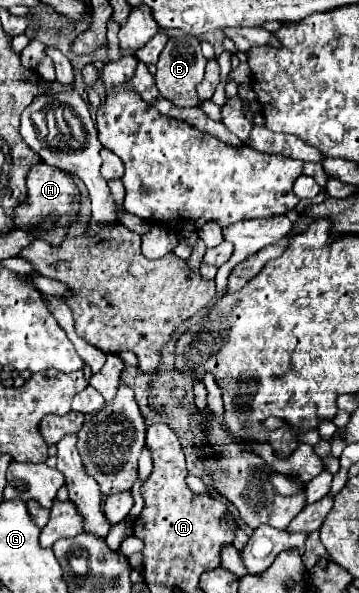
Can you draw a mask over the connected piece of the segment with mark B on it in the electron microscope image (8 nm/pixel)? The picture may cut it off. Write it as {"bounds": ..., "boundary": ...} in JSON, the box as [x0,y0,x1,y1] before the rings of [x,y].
{"bounds":[155,35,207,107],"boundary":[[[179,35],[179,37],[171,37],[165,45],[165,49],[161,51],[161,57],[157,61],[157,73],[155,73],[155,85],[159,89],[159,93],[169,99],[173,105],[177,107],[197,107],[201,101],[197,97],[197,83],[203,79],[205,73],[205,65],[207,59],[201,53],[201,43],[197,37],[189,37],[189,35]]]}

